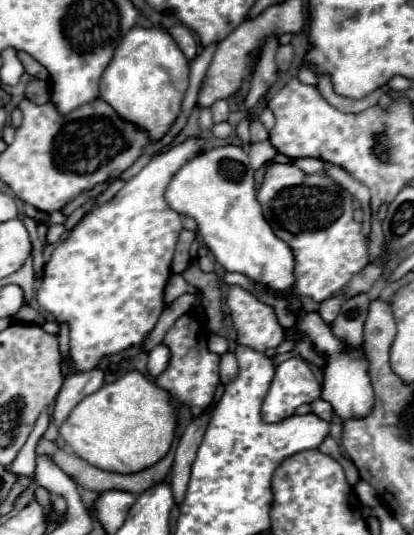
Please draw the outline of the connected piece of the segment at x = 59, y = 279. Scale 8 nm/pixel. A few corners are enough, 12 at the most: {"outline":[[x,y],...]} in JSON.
{"outline":[[154,156],[44,266],[78,372],[140,346],[164,310],[182,214]]}

